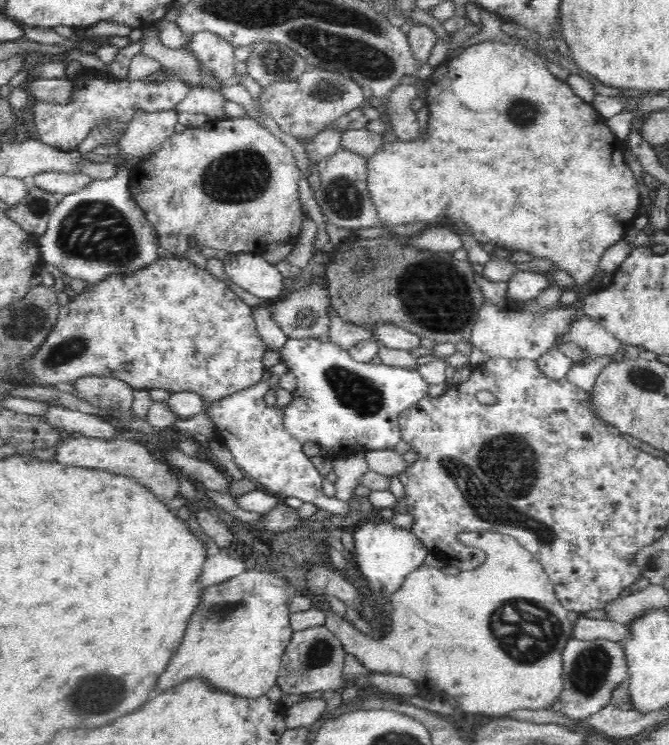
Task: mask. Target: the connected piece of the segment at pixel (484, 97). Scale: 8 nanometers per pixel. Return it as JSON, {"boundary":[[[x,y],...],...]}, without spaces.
{"boundary":[[[480,42],[469,47],[466,47],[461,54],[458,54],[455,58],[447,59],[442,64],[438,65],[431,74],[430,78],[424,84],[426,86],[425,99],[430,105],[430,118],[428,119],[427,132],[426,134],[420,134],[416,140],[412,142],[402,142],[397,140],[395,142],[386,142],[376,154],[368,156],[368,192],[371,194],[372,202],[375,202],[376,213],[380,217],[381,224],[385,226],[393,227],[397,224],[408,224],[414,222],[424,222],[427,224],[432,224],[432,226],[451,226],[453,222],[462,220],[465,222],[466,226],[473,233],[474,238],[480,243],[490,243],[495,244],[498,247],[507,247],[508,249],[514,250],[523,250],[525,253],[528,253],[533,256],[533,258],[548,259],[553,263],[553,270],[562,270],[566,273],[569,273],[572,278],[574,278],[575,285],[583,285],[588,283],[591,278],[598,272],[598,264],[600,264],[600,258],[602,254],[605,254],[607,248],[610,248],[615,242],[624,239],[629,226],[639,215],[639,209],[641,208],[641,198],[638,192],[638,182],[634,179],[634,174],[630,171],[626,160],[624,158],[625,145],[621,139],[618,139],[617,136],[608,128],[607,122],[604,121],[604,118],[601,117],[596,109],[589,105],[585,100],[580,98],[575,91],[572,90],[572,87],[566,82],[558,79],[550,71],[546,65],[545,60],[538,56],[536,52],[520,45],[520,44],[504,44],[500,42]]]}

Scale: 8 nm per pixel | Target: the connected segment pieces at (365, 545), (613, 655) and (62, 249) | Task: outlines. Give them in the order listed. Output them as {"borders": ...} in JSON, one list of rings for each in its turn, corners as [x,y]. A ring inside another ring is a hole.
{"borders":[[[[362,521],[353,530],[353,558],[376,595],[391,596],[402,586],[407,574],[424,564],[428,549],[410,529],[393,523]]],[[[571,638],[563,650],[563,692],[548,709],[582,721],[602,707],[611,704],[615,688],[628,679],[628,663],[623,643],[607,638],[580,641]]],[[[120,164],[112,178],[94,179],[75,193],[63,195],[63,199],[49,216],[46,232],[37,236],[36,246],[42,263],[54,265],[70,278],[82,279],[90,284],[101,282],[100,278],[106,278],[108,274],[130,274],[132,270],[142,270],[149,263],[156,262],[156,258],[161,257],[157,234],[132,198],[130,178],[130,168]]]]}

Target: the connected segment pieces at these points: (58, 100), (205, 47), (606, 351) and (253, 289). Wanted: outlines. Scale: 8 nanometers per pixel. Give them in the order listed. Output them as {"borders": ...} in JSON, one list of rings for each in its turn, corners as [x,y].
{"borders":[[[[66,76],[60,78],[29,78],[28,94],[35,100],[55,102],[55,104],[68,104],[72,96],[72,81]]],[[[210,31],[194,33],[190,42],[190,49],[220,82],[235,74],[234,65],[238,61],[234,57],[234,47],[220,35]]],[[[580,316],[568,333],[570,343],[579,346],[592,358],[614,355],[624,344],[588,316]]],[[[228,254],[222,261],[230,281],[258,297],[261,303],[276,302],[286,294],[283,275],[261,255]]]]}

